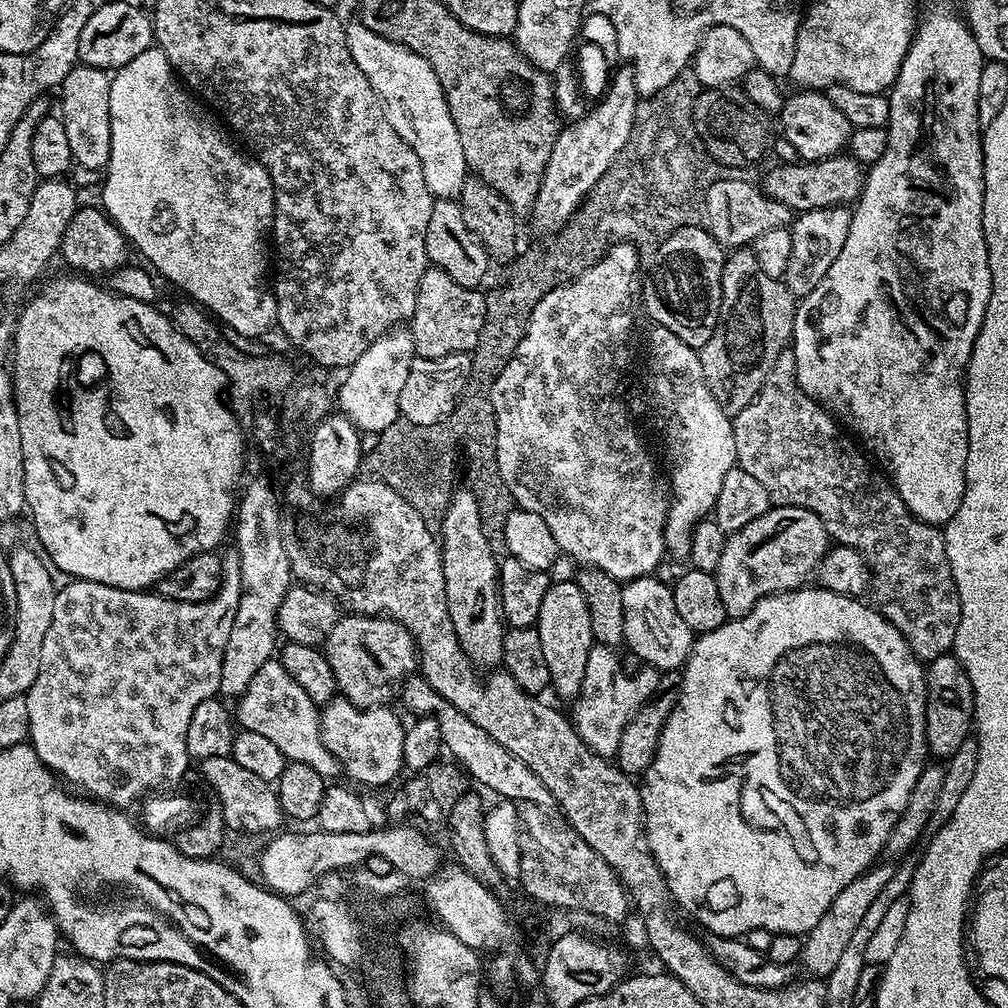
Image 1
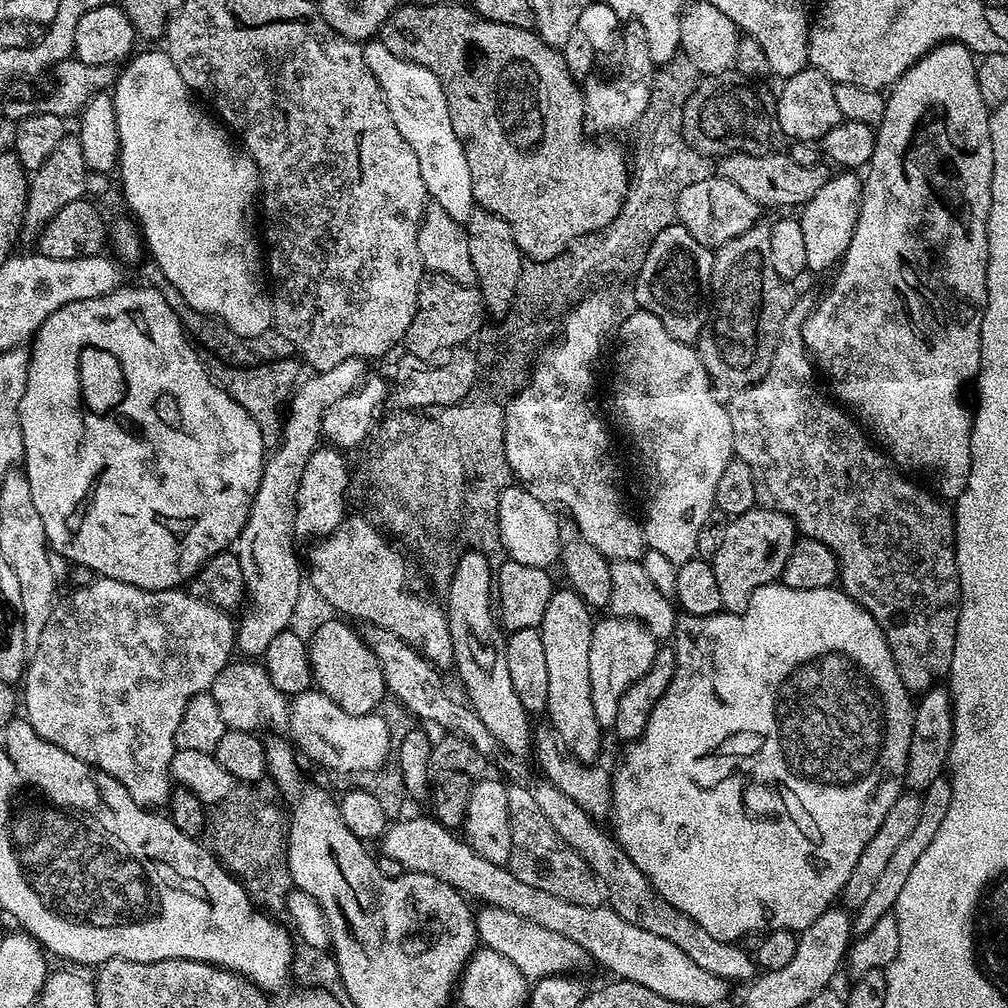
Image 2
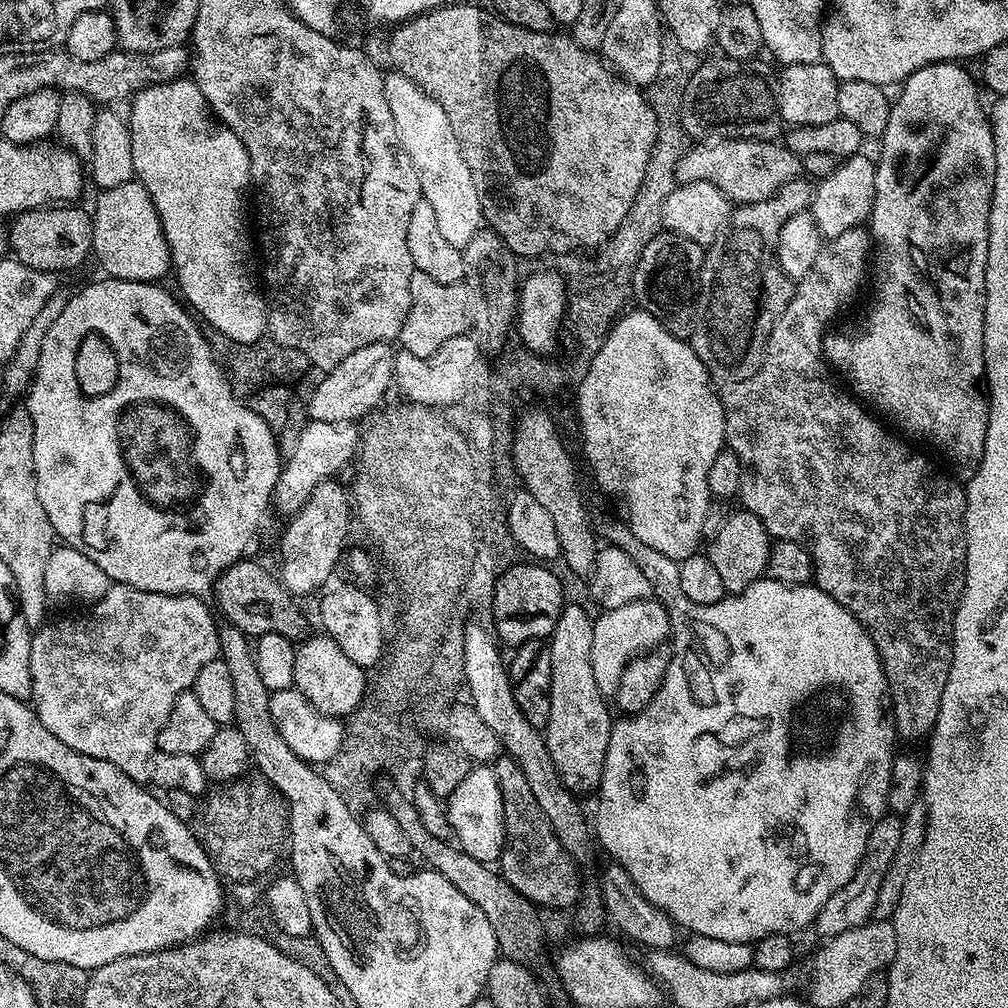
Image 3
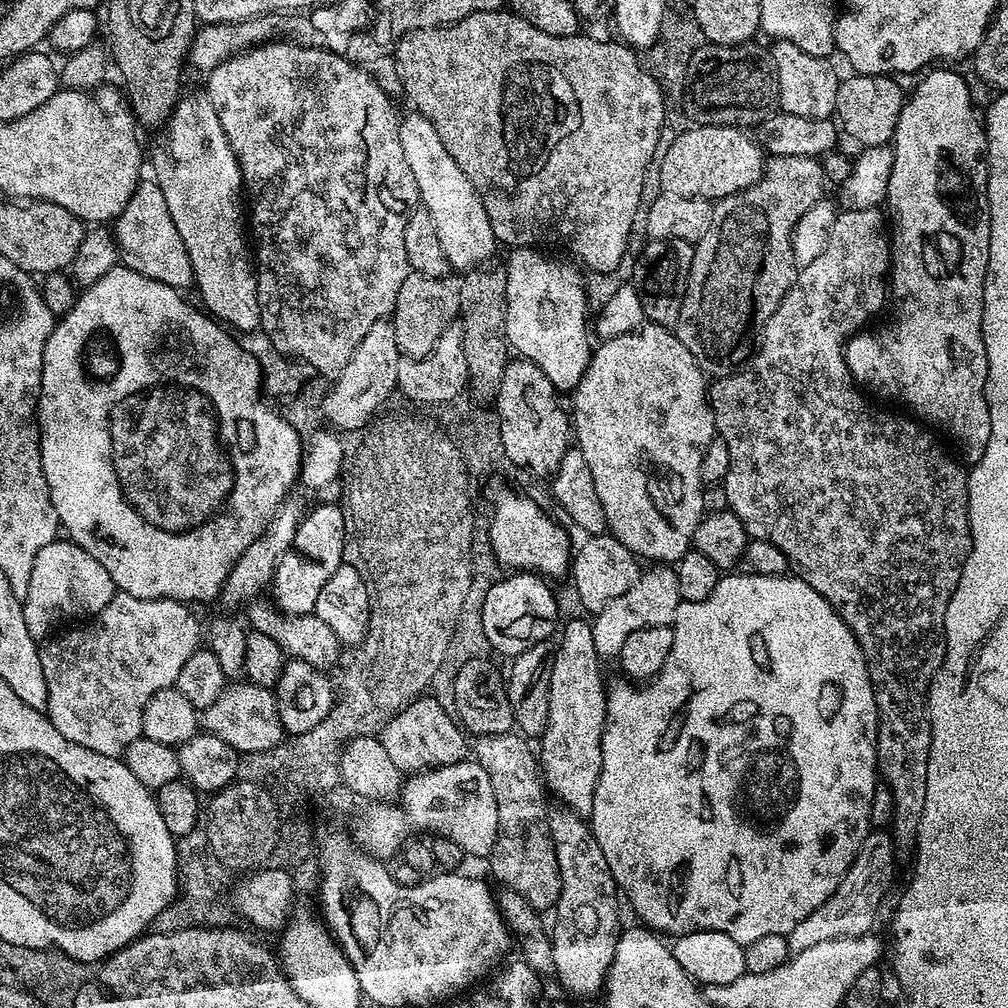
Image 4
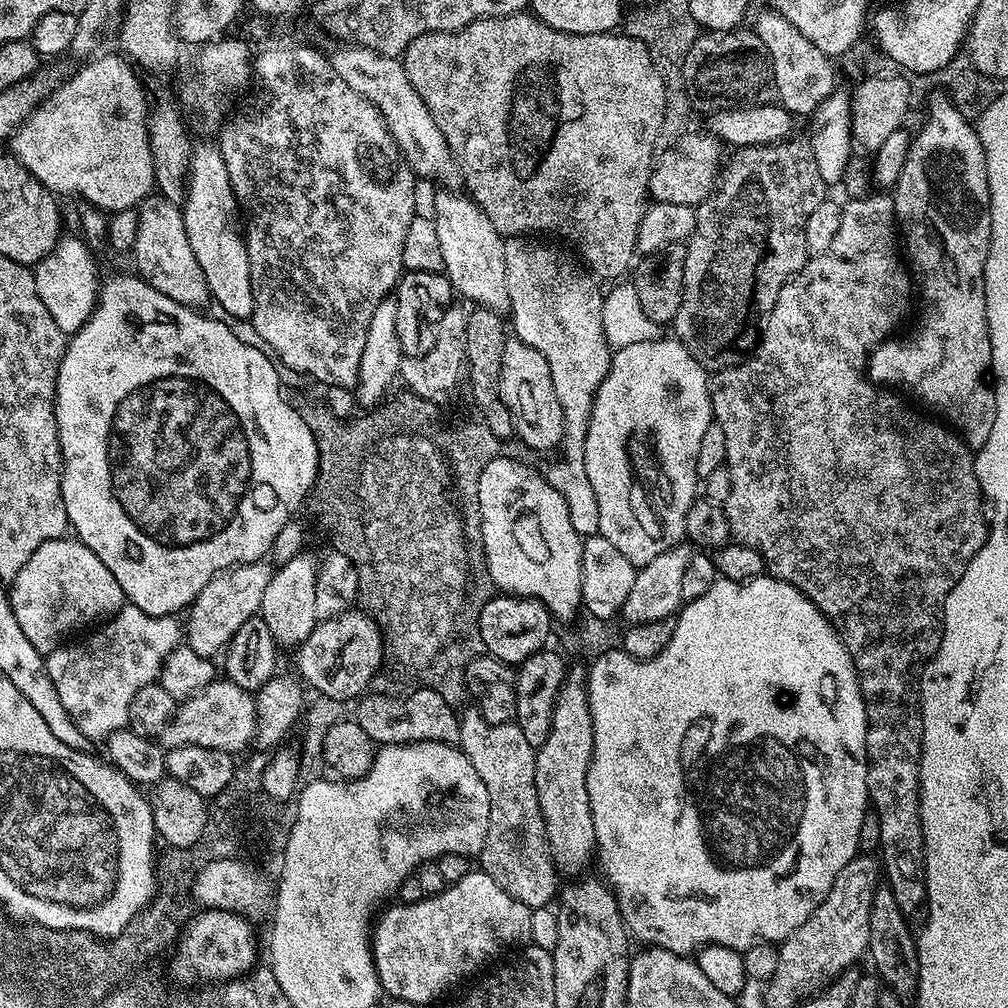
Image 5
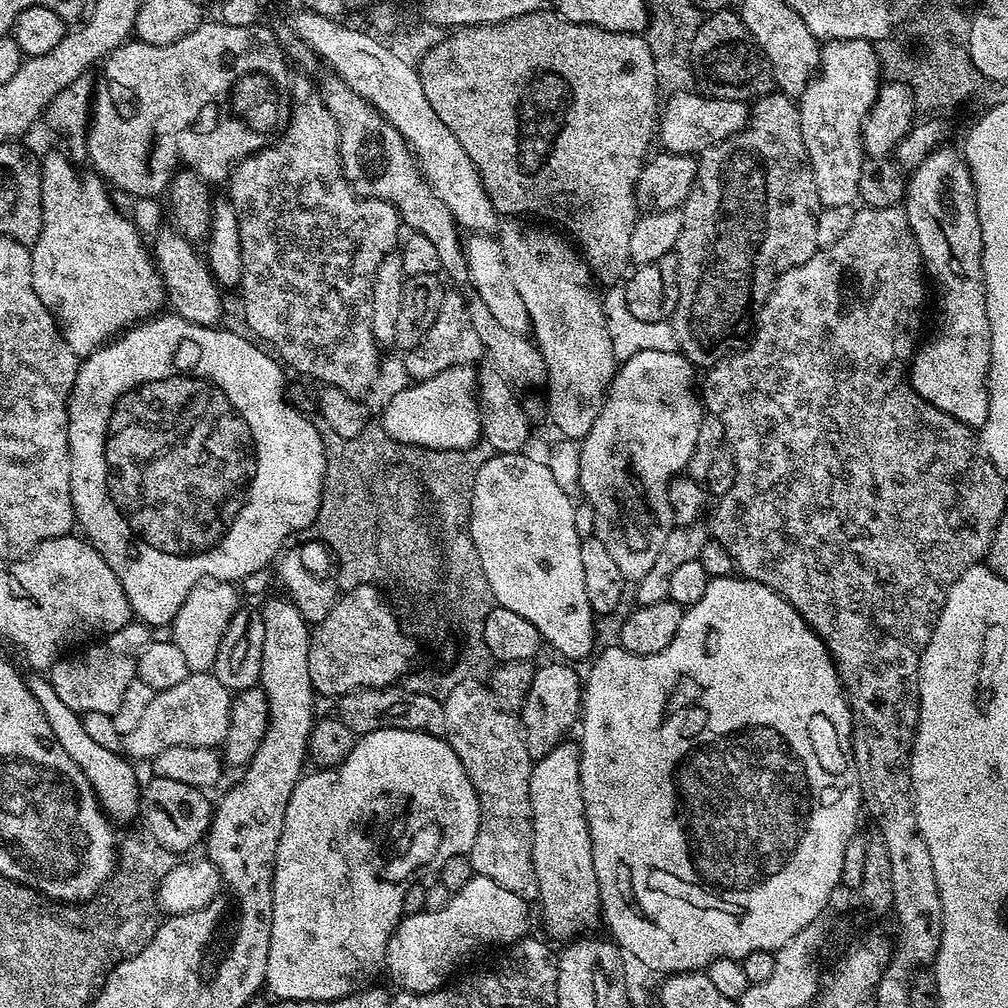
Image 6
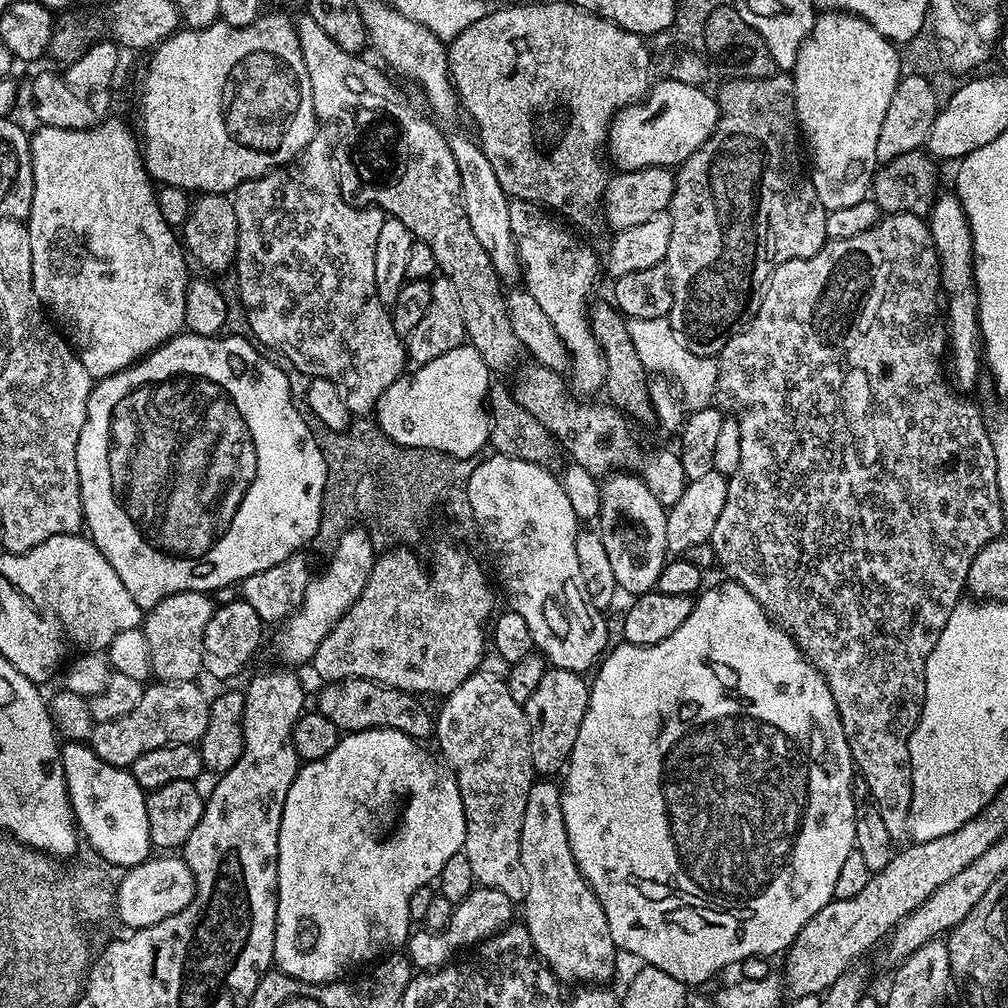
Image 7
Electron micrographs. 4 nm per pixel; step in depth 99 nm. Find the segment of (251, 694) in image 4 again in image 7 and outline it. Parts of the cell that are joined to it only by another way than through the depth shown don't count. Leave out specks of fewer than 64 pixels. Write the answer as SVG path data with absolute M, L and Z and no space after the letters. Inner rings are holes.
M190 680L149 683L144 689L140 705L130 710L130 714L93 727L90 747L106 762L119 768L128 768L146 750L158 750L167 744L195 745L202 734L206 734L210 703L209 693L204 693L198 685Z

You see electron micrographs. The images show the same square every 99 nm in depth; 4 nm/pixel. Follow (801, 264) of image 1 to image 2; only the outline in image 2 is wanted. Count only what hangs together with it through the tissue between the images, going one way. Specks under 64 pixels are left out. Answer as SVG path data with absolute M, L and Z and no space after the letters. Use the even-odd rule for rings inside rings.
M840 170L829 175L822 190L818 190L818 194L814 194L814 198L807 200L799 209L798 219L806 245L806 269L809 273L824 272L827 268L835 269L843 260L856 229L863 193L864 186L857 173L852 170Z

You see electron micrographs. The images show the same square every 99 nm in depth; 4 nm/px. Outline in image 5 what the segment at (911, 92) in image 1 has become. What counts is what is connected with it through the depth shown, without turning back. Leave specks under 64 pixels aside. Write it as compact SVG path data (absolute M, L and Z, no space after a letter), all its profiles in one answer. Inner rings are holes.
M933 95L928 102L928 121L921 126L917 136L915 133L911 137L894 189L898 228L902 233L907 263L914 272L916 267L920 275L918 296L924 299L924 313L920 316L916 340L912 336L905 340L889 338L869 352L866 375L873 384L900 394L909 392L918 403L929 408L929 413L937 412L932 414L945 416L940 418L955 429L969 448L978 450L986 438L990 438L990 430L994 430L996 413L995 391L989 385L987 388L983 380L992 363L984 293L984 267L990 250L990 190L986 178L986 152L982 150L980 134L973 121L962 115L947 95Z

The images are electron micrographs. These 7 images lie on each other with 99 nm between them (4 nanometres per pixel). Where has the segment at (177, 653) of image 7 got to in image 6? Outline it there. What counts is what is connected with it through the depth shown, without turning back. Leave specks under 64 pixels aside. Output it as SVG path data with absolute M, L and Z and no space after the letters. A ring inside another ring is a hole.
M201 580L186 594L178 614L170 625L170 639L182 650L189 673L211 672L214 658L218 656L218 646L230 618L242 607L242 600L236 593L237 585L227 580Z

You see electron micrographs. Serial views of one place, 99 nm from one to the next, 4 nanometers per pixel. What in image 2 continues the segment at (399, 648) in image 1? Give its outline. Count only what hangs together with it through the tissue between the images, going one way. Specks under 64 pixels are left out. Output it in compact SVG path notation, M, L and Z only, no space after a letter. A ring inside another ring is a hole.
M343 619L328 620L320 624L307 641L308 657L315 687L328 695L346 714L370 716L377 711L380 699L386 696L384 675L378 658L368 649L363 635L351 628Z

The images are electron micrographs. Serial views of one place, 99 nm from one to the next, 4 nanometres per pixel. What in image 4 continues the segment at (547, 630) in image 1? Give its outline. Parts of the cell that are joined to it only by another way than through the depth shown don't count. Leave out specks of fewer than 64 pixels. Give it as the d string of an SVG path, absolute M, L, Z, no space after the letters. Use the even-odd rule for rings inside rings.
M586 619L572 620L563 625L559 633L554 651L554 666L550 670L550 714L546 722L546 730L538 740L538 763L542 769L542 779L547 791L557 796L559 803L571 812L585 818L591 817L594 806L594 790L598 782L598 774L602 770L602 734L606 722L606 679L600 673L602 658L594 646L594 630Z

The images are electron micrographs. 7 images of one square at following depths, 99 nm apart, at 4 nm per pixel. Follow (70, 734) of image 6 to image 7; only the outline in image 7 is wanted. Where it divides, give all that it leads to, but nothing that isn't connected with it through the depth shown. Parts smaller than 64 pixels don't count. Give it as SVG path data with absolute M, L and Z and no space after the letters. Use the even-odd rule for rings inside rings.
M68 742L61 747L60 750L60 761L62 762L62 770L64 771L64 777L68 780L68 796L72 799L72 813L76 816L76 823L79 831L82 833L83 839L90 846L94 846L103 857L107 857L108 860L119 861L119 868L127 870L138 866L143 860L149 859L153 855L154 845L150 838L150 822L146 818L146 792L145 789L141 788L139 782L132 777L131 771L128 768L119 768L114 766L110 762L106 762L101 758L92 747L84 742Z

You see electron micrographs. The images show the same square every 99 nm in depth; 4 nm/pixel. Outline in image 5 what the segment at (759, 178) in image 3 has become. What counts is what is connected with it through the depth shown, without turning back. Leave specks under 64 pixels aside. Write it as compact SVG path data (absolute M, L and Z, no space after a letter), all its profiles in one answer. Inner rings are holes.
M707 131L700 133L688 132L673 142L672 148L668 148L655 157L654 167L648 183L649 197L655 203L678 202L679 204L699 204L711 196L716 190L718 177L722 171L722 145L715 136Z

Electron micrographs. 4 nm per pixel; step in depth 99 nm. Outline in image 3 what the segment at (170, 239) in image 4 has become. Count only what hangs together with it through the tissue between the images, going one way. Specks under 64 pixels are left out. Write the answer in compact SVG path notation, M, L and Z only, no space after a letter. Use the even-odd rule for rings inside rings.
M133 178L105 190L92 212L92 254L111 279L155 283L171 271L172 255L149 191Z

